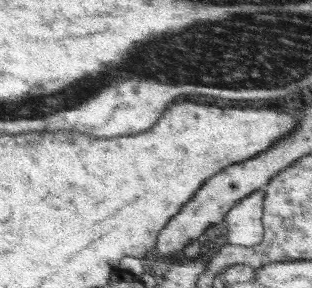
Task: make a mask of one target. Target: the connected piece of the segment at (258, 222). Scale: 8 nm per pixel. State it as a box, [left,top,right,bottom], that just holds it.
[225,189,265,247]

